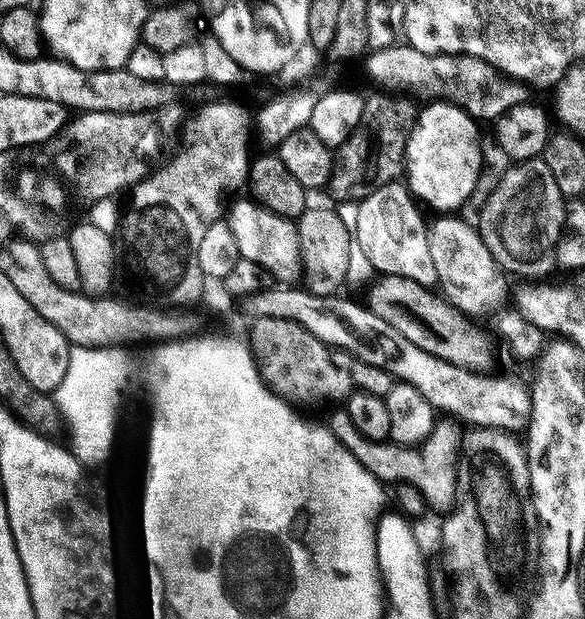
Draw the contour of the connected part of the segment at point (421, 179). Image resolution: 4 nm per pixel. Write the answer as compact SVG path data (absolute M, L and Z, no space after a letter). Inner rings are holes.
M435 100L424 106L418 111L403 155L405 182L414 197L427 208L449 214L467 204L473 195L482 164L481 132L477 130L476 120L453 103Z

